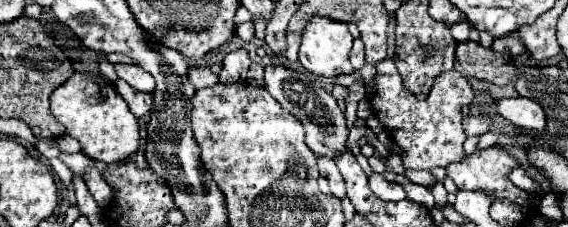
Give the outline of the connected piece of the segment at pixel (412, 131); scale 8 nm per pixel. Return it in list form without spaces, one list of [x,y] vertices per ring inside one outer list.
[[[384,58],[374,64],[376,76],[372,80],[372,90],[368,94],[368,104],[372,114],[382,122],[384,130],[390,134],[394,144],[402,148],[402,162],[408,170],[432,170],[436,166],[448,166],[466,158],[462,130],[462,108],[474,98],[470,80],[458,70],[436,76],[428,98],[418,100],[412,92],[402,90],[402,78],[396,70],[394,58]]]

